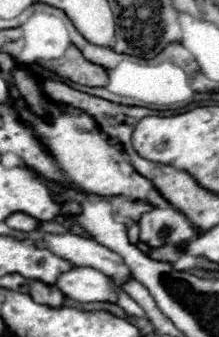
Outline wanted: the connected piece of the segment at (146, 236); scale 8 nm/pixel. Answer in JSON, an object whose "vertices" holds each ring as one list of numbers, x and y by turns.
{"vertices":[[172,207,168,209,152,209,144,213,138,221,140,241,150,247,176,245,186,243,194,237,194,229,186,215,176,213]]}

